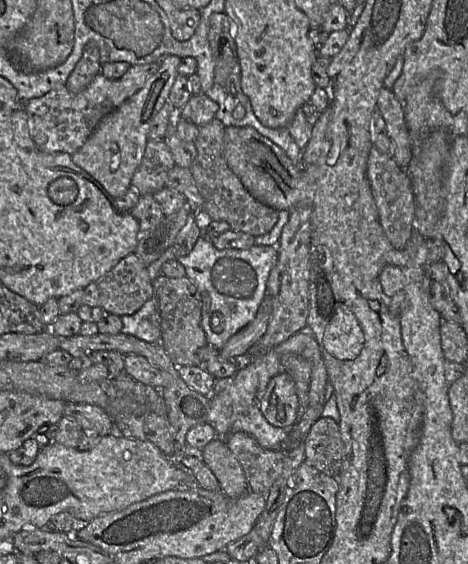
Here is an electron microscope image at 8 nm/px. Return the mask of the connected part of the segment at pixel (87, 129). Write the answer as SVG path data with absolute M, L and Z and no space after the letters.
M160 62L130 65L126 73L118 79L108 79L98 73L90 84L77 94L70 93L64 85L41 97L30 99L22 108L27 113L29 133L38 149L47 153L74 154L84 145L104 116L145 85L147 79L160 67Z

